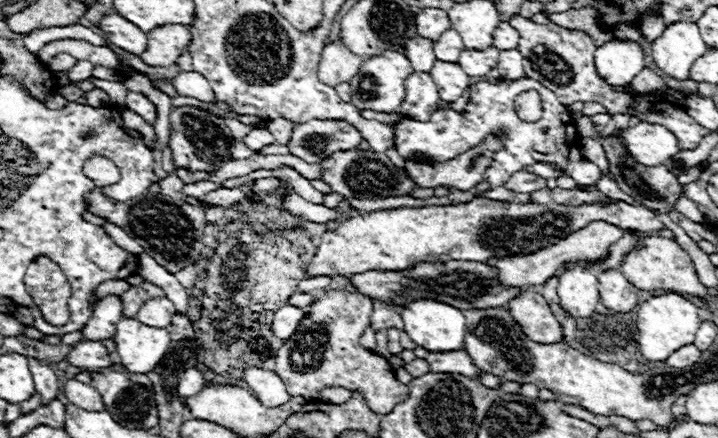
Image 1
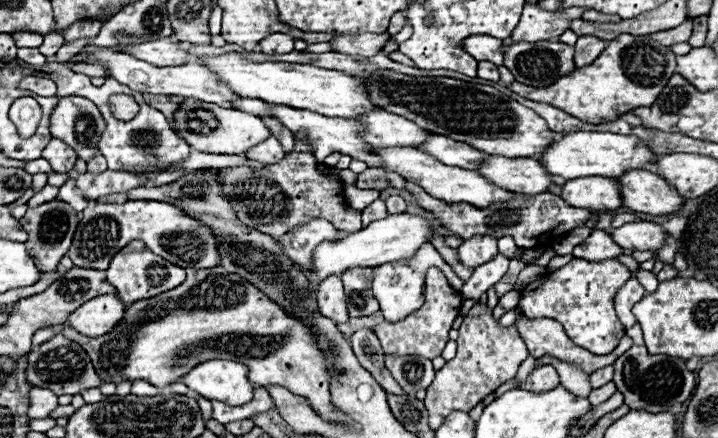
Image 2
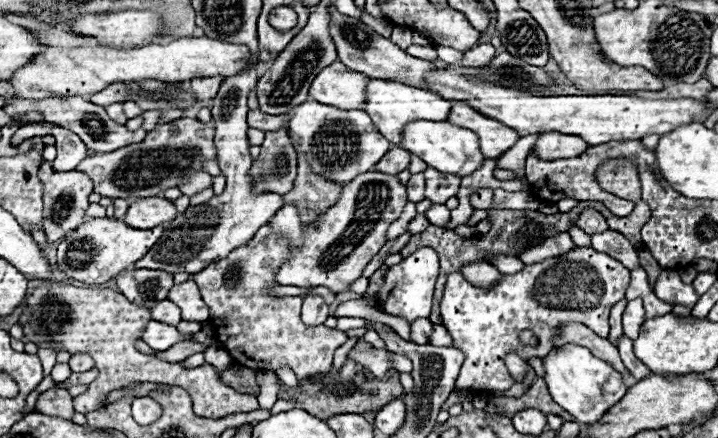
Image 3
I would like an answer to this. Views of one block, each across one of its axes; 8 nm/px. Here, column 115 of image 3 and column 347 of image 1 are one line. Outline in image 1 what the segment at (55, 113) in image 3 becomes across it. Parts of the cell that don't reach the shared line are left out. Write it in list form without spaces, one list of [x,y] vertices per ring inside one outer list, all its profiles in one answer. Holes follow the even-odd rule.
[[[312,120],[296,124],[288,150],[304,162],[322,162],[340,150],[354,150],[362,134],[344,120]]]

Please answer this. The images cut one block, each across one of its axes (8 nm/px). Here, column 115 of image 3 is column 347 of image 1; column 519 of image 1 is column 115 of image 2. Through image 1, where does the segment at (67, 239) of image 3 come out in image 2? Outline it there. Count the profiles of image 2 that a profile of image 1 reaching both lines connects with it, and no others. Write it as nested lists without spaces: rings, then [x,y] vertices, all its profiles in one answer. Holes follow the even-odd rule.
[[[128,200],[124,204],[94,204],[92,208],[84,208],[68,256],[74,266],[106,270],[112,256],[132,240],[142,240],[154,254],[176,266],[212,268],[220,264],[212,230],[184,214],[180,208],[156,200]]]

